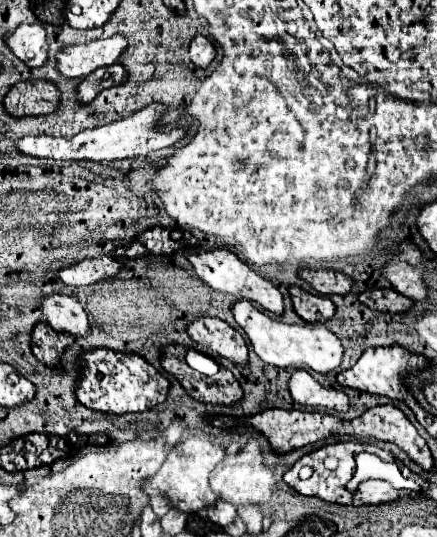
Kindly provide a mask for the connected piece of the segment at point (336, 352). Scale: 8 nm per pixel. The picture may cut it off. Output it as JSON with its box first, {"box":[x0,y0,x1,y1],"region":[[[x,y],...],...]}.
{"box":[230,300,344,374],"region":[[[238,300],[230,306],[230,312],[236,320],[236,324],[246,332],[254,352],[266,362],[276,368],[310,368],[314,372],[326,374],[340,366],[344,348],[342,342],[324,326],[298,326],[298,324],[284,324],[278,320],[272,320],[264,312],[252,306],[248,300]]]}

